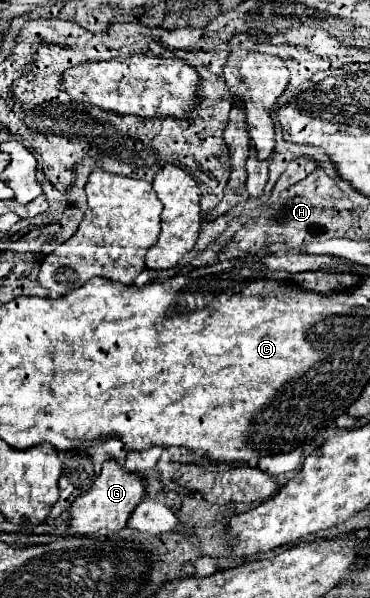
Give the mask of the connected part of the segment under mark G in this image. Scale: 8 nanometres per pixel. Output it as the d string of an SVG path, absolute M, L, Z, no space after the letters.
M108 462L102 468L100 478L96 478L94 488L88 490L88 494L82 494L72 502L68 508L70 514L70 524L68 524L68 536L76 538L92 538L94 534L104 534L104 532L120 532L138 502L144 498L144 480L138 474L126 472L126 468L118 466L116 462Z

